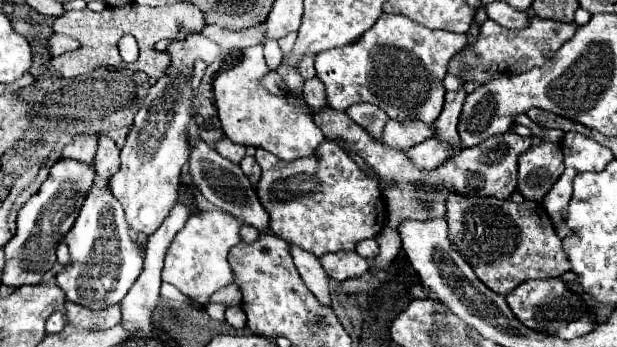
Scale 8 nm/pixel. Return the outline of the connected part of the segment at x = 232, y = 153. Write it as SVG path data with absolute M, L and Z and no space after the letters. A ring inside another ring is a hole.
M220 139L218 143L216 143L216 151L222 155L222 157L226 157L226 159L230 159L232 163L240 163L242 159L244 159L244 155L246 155L246 147L244 145L236 145L236 143L232 143L230 139Z

